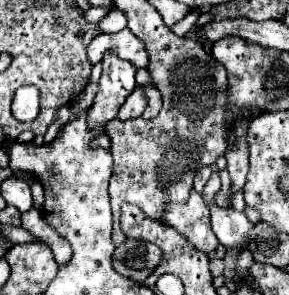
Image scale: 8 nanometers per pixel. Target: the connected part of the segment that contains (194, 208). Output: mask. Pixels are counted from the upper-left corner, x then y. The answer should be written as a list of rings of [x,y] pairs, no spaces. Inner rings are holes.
[[[194,190],[190,192],[186,204],[168,204],[168,208],[164,208],[164,222],[168,226],[176,228],[184,238],[188,238],[198,250],[206,252],[210,258],[224,258],[226,248],[216,240],[208,216],[208,206]]]

